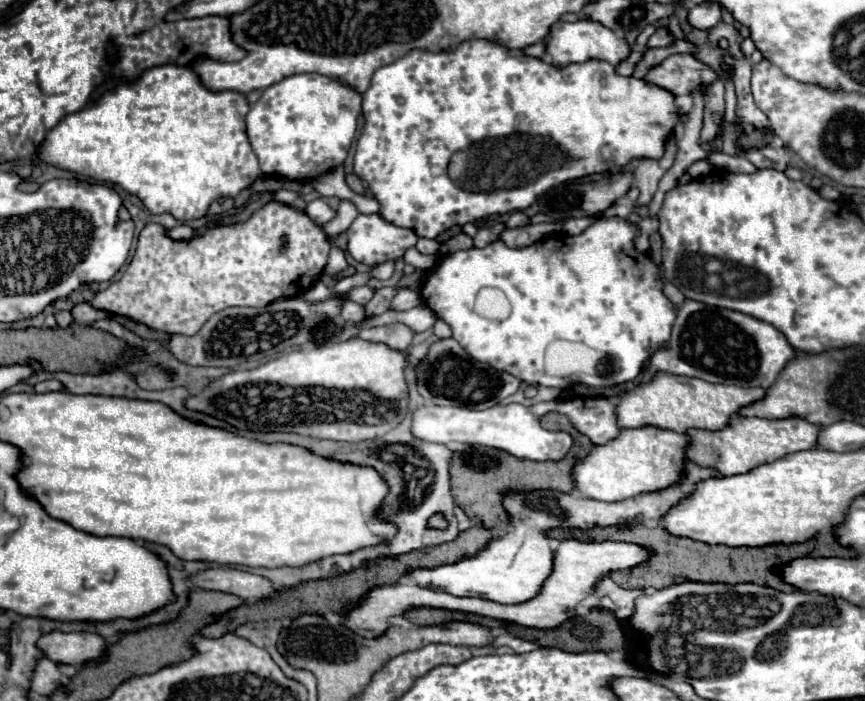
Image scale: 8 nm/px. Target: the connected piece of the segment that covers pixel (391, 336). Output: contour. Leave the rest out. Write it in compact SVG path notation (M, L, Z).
M394 323L382 327L366 327L360 331L360 337L366 341L384 341L394 349L406 349L412 343L414 331L404 323Z

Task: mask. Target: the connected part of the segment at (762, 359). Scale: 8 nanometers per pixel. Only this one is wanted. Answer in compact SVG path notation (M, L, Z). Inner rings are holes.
M686 299L678 307L678 317L672 327L672 341L668 349L652 355L641 383L649 383L656 373L672 373L696 377L708 383L740 385L740 387L772 387L778 375L790 361L796 359L796 349L772 325L732 309L718 309L698 301Z

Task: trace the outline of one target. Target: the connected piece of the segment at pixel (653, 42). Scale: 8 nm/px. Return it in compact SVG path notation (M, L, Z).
M660 27L650 39L648 39L648 49L656 49L656 47L668 47L674 43L672 33L666 27Z

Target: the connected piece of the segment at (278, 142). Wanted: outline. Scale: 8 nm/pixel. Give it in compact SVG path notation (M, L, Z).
M302 73L286 77L276 85L270 85L268 89L264 89L260 101L254 107L250 107L250 113L246 117L248 137L254 153L258 155L260 171L264 175L276 175L294 181L312 181L322 173L342 165L344 159L348 157L352 139L356 135L360 113L362 113L362 95L352 87L342 85L340 81L324 75Z

